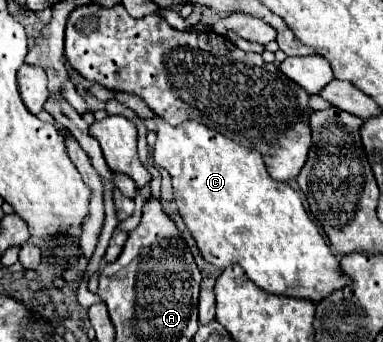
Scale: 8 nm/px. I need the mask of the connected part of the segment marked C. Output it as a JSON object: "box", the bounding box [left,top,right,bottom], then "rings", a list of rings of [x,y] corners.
{"box":[153,116,349,302],"rings":[[[155,116],[155,124],[157,142],[153,146],[153,162],[169,172],[179,214],[195,238],[197,248],[201,246],[201,254],[207,262],[221,270],[237,262],[259,288],[271,294],[309,298],[313,302],[319,302],[333,290],[349,284],[349,278],[339,270],[339,262],[327,246],[320,225],[307,214],[301,196],[287,182],[275,182],[269,176],[257,150],[243,148],[195,120],[171,126]]]}

